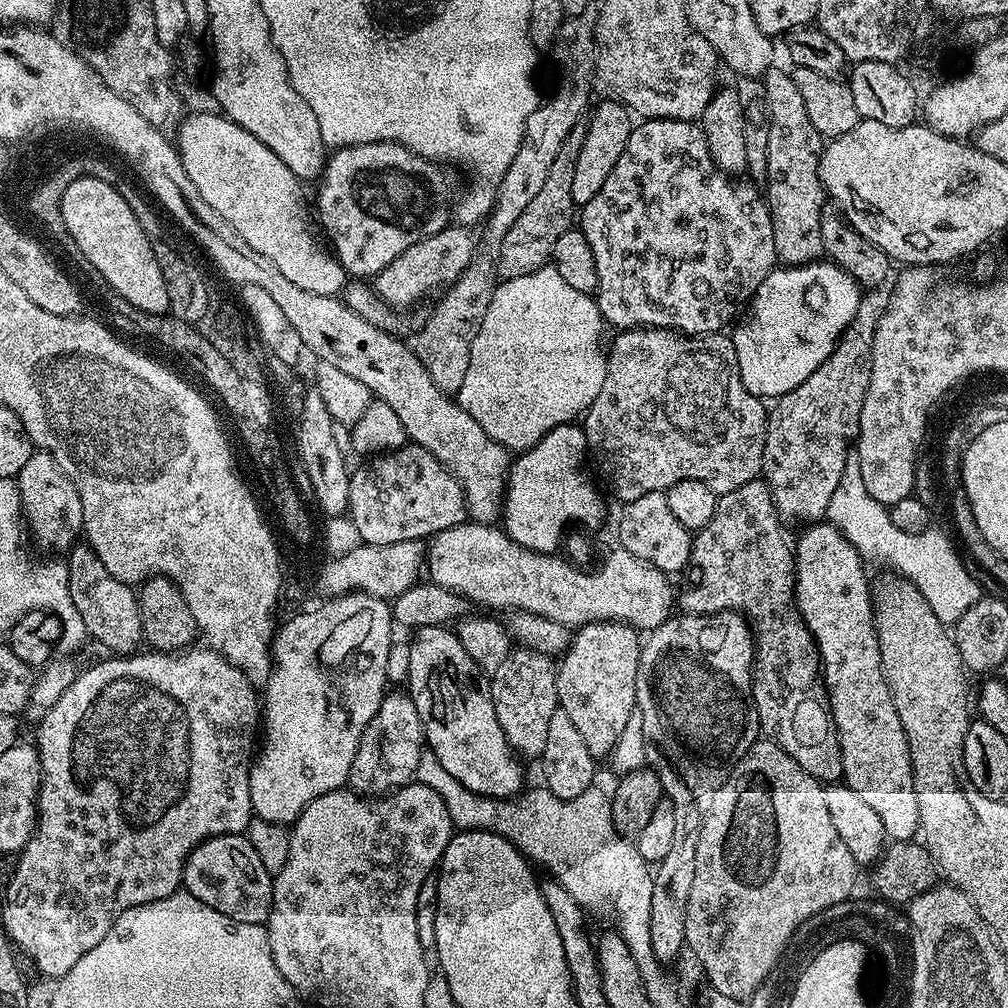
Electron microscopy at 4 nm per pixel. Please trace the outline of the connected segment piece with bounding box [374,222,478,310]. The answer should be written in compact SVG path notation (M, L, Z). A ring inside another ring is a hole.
M456 222L449 223L448 227L440 230L438 234L422 238L422 242L414 242L414 246L402 250L402 254L398 254L394 262L390 262L390 266L377 274L374 278L376 295L390 307L405 310L404 308L410 307L411 304L426 299L431 292L439 293L447 289L477 256L475 234Z

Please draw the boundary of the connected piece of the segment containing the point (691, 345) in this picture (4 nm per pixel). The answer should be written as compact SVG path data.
M629 328L617 331L615 335L616 337L612 340L612 348L610 344L606 352L608 362L606 382L602 382L602 390L598 390L598 398L594 398L594 402L584 413L582 427L591 459L593 461L596 459L596 464L600 467L605 482L612 484L612 492L620 499L620 502L642 498L642 494L664 492L670 486L674 486L674 482L683 480L706 482L706 486L710 486L710 490L723 494L730 490L738 490L738 486L757 479L761 475L769 409L761 397L755 396L743 385L742 378L739 376L738 358L735 357L735 346L731 335L685 336L684 333L674 332L671 328Z

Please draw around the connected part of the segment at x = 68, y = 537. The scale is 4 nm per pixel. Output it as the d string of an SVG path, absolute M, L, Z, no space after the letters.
M43 450L33 451L30 462L14 477L20 495L20 511L27 531L44 548L53 548L60 554L72 547L84 527L82 498L70 478L54 462L52 455Z

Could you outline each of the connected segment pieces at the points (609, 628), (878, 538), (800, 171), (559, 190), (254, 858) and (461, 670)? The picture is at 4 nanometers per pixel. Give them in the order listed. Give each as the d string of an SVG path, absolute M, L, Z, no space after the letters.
M599 620L597 624L585 624L577 632L580 633L571 637L568 651L563 653L556 670L559 711L565 712L570 717L570 722L578 726L578 734L582 734L582 739L586 741L586 750L590 750L593 758L608 758L611 757L626 722L630 722L631 712L636 710L642 636L632 625L617 624L614 620Z
M855 458L848 459L838 482L838 490L834 490L834 498L830 498L827 523L833 524L851 544L858 545L861 553L873 552L878 559L885 560L892 567L889 569L916 585L922 598L926 598L930 610L934 610L942 623L946 626L955 625L956 620L962 618L962 614L966 614L966 610L970 610L970 606L974 606L974 602L982 595L982 589L976 585L975 578L964 565L965 557L956 553L957 545L952 545L947 534L939 532L936 526L929 526L922 534L902 534L902 530L892 525L887 514L874 517L872 532L864 532L860 536L860 500L865 490L862 466L858 466Z
M773 66L764 73L762 79L766 86L766 98L770 110L766 199L768 213L772 216L774 226L776 258L784 266L810 264L825 255L822 242L822 222L820 221L820 214L826 207L824 183L820 181L820 156L824 153L825 141L818 134L818 130L814 130L814 122L810 122L810 118L806 118L806 106L802 102L802 94L798 90L798 86L794 86L791 71L783 72L779 66Z
M581 122L574 126L574 130L570 130L570 134L566 134L566 142L562 142L562 150L558 150L558 155L550 165L550 174L546 174L546 183L542 190L538 190L535 198L530 198L526 210L518 214L518 222L514 222L514 226L506 230L504 239L499 241L500 257L495 257L494 263L501 281L522 278L545 267L552 259L552 251L558 238L562 238L562 234L566 234L568 229L573 227L574 217L578 212L578 205L572 197L574 169L587 133L587 123Z
M243 835L215 836L203 840L184 863L183 891L210 906L213 913L234 922L264 924L272 909L273 873L262 866L262 858Z
M435 624L417 628L413 636L416 637L408 644L410 666L406 691L414 706L418 706L418 718L422 718L427 751L435 754L438 762L442 762L442 767L451 776L458 778L458 782L462 782L466 790L483 796L494 796L497 800L515 797L525 787L524 768L514 755L506 734L502 732L502 726L498 726L489 677L476 665L474 658L470 658L466 650L462 650L462 642L458 642L451 627Z

